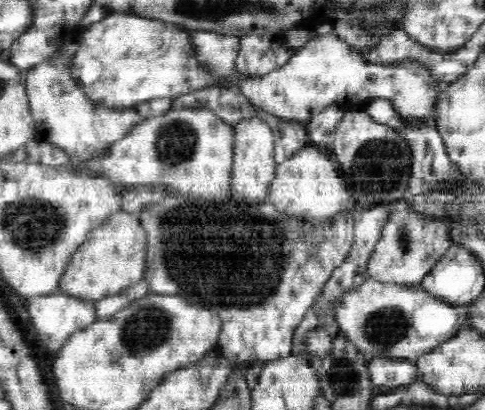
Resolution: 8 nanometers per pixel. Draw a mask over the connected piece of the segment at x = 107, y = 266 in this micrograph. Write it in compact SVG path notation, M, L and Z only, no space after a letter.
M123 210L113 213L104 224L98 225L98 228L90 233L89 239L83 245L79 245L77 252L70 258L70 262L66 265L65 272L61 276L58 287L61 288L60 293L91 301L122 294L132 285L138 284L144 279L146 244L146 233L142 228L138 214Z

